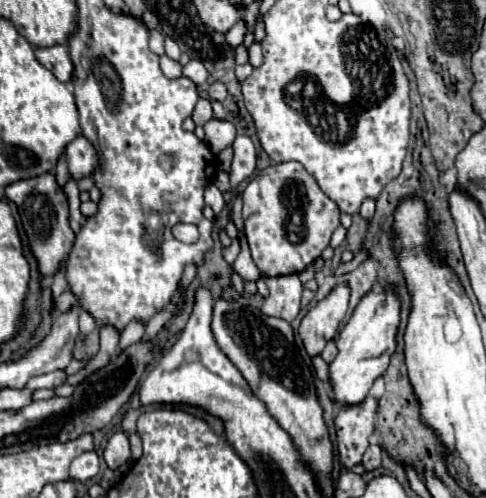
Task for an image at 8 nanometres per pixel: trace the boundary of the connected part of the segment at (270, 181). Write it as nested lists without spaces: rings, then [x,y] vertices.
[[[286,161],[262,169],[248,183],[242,199],[244,233],[262,277],[298,273],[300,281],[306,283],[310,281],[310,273],[316,275],[322,271],[324,261],[320,255],[330,245],[330,237],[340,225],[340,209],[322,193],[316,179],[300,163]]]

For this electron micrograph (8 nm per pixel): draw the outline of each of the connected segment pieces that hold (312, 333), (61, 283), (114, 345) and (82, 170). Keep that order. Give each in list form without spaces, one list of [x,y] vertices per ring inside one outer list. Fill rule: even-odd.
[[[338,283],[328,297],[318,301],[300,323],[300,337],[304,341],[304,349],[310,357],[320,355],[330,339],[334,339],[340,321],[346,315],[350,299],[348,283]]]
[[[62,263],[58,273],[54,275],[54,283],[52,283],[52,295],[58,297],[64,289],[68,289],[68,283],[66,283],[66,265]]]
[[[102,325],[99,330],[100,348],[97,355],[89,361],[87,366],[75,375],[68,376],[66,382],[78,385],[88,375],[96,373],[108,364],[108,361],[116,355],[120,339],[120,329],[116,325]]]
[[[78,135],[72,143],[68,143],[66,159],[68,159],[68,169],[70,169],[70,173],[72,173],[72,177],[76,181],[80,177],[92,175],[92,171],[94,171],[94,167],[98,163],[92,143],[82,135]]]

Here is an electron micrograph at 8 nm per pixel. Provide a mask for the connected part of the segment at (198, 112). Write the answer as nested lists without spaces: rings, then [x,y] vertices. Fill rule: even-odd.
[[[198,99],[196,107],[194,107],[194,113],[192,113],[192,121],[196,125],[204,125],[208,119],[212,117],[212,107],[206,99]]]

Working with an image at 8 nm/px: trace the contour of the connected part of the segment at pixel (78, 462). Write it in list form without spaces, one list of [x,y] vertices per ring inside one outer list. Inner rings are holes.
[[[86,451],[78,455],[70,465],[70,479],[88,481],[98,473],[98,455],[94,451]]]

